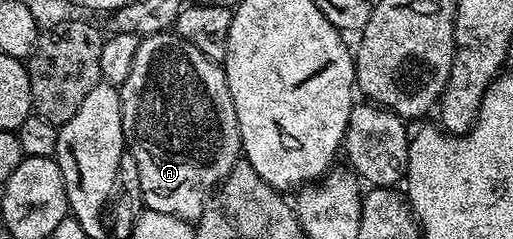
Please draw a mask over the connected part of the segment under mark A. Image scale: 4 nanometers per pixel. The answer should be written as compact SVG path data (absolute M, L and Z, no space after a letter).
M154 33L139 40L132 72L120 92L126 149L140 171L143 206L197 222L228 171L243 156L225 68L179 33Z

